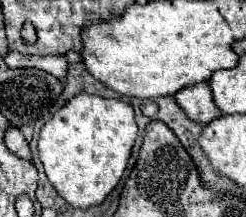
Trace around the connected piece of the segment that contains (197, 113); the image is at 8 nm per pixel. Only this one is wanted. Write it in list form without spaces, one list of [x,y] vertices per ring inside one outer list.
[[[197,83],[197,85],[181,89],[179,93],[175,93],[175,101],[191,121],[201,123],[201,125],[207,125],[217,115],[221,115],[215,109],[213,95],[211,95],[207,83]]]

